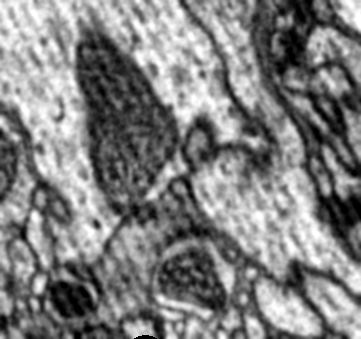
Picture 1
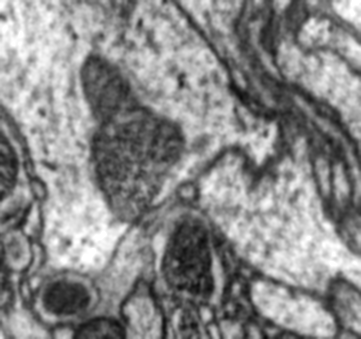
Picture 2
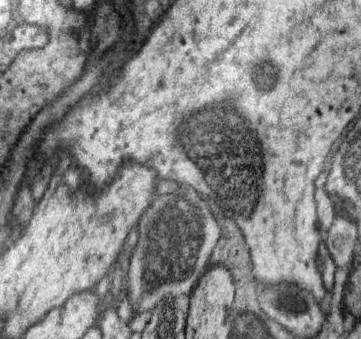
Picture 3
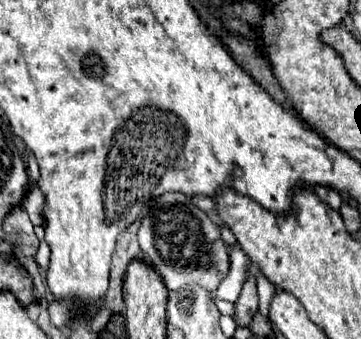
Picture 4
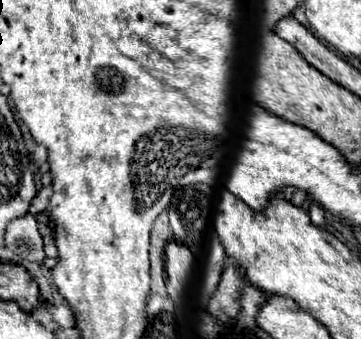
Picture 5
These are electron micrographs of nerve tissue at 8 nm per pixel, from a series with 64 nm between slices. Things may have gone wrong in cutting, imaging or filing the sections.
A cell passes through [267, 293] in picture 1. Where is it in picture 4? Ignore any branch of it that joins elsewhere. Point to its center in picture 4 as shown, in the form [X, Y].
[287, 315]

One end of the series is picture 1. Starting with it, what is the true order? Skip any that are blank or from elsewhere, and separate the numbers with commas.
1, 2, 3, 4, 5

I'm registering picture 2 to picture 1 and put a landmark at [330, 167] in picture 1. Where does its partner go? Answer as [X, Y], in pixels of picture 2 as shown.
[331, 158]

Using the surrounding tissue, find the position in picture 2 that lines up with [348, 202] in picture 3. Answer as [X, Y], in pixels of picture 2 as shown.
[8, 208]

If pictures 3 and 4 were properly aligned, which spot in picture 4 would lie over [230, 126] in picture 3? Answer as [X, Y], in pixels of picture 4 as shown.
[139, 115]

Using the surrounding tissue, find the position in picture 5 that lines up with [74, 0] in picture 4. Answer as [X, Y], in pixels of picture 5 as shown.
[94, 14]

